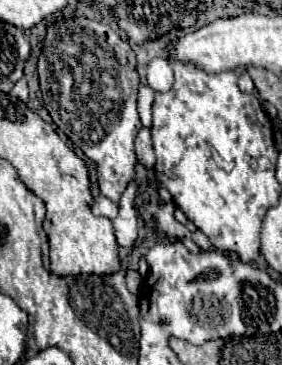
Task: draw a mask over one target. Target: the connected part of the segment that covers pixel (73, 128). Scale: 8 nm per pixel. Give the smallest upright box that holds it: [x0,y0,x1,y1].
[39,18,141,202]

